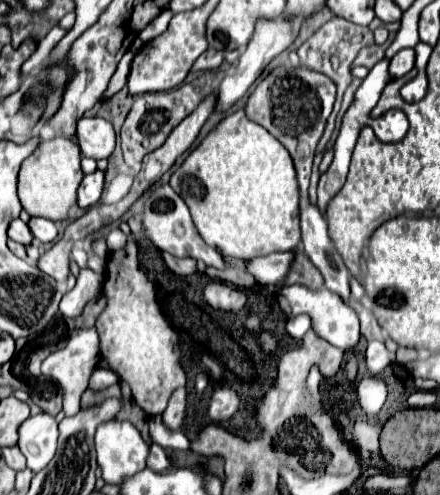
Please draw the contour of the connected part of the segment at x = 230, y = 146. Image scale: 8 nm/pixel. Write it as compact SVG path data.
M244 110L226 116L202 142L190 152L184 164L172 174L170 186L188 204L192 220L200 236L224 256L256 258L272 252L286 252L302 242L298 228L298 202L300 188L296 180L296 168L290 152L260 124L252 122Z

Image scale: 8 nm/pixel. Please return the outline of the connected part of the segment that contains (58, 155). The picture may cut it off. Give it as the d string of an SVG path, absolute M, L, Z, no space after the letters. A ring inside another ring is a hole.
M64 136L40 142L40 146L22 162L18 174L18 198L22 202L22 208L30 216L42 216L52 222L66 220L70 208L78 204L78 188L84 180L80 160L82 154L78 144L66 140Z

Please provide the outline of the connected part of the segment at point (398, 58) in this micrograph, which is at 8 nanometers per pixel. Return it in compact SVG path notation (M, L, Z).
M412 48L400 50L400 52L390 60L390 74L392 74L392 76L404 76L404 74L408 74L412 68L414 68L414 49Z

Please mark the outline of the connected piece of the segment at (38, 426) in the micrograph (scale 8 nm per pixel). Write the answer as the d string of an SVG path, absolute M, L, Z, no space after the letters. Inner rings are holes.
M40 412L36 416L30 416L18 432L18 446L28 460L28 468L32 472L40 472L54 458L58 442L58 422L50 414Z

